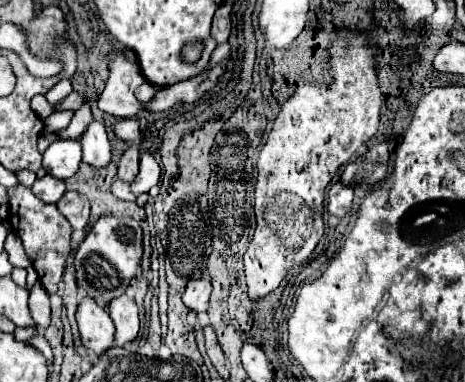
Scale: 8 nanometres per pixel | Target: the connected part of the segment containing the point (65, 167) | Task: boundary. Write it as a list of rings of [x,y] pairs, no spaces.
[[[57,140],[43,154],[43,168],[47,174],[67,180],[81,164],[81,146],[77,140]]]

